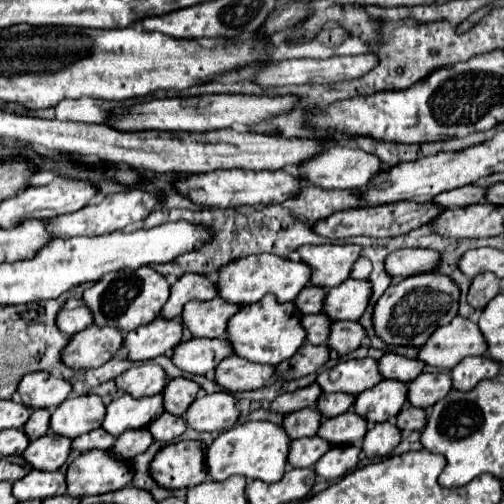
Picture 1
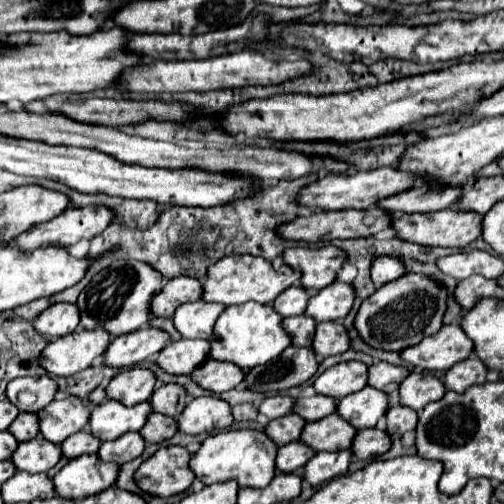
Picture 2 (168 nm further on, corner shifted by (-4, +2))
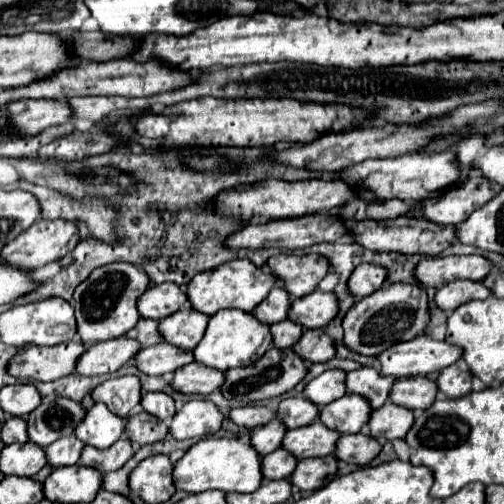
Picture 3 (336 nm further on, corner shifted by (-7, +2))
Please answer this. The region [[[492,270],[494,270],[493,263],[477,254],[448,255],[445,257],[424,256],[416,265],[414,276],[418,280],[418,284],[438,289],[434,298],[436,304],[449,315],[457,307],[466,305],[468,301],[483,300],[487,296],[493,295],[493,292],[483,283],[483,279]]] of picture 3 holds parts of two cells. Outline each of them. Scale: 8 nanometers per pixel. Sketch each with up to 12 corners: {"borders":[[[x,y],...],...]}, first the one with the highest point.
{"borders":[[[477,254],[424,256],[418,284],[483,282],[493,263]],[[483,282],[447,283],[436,292],[437,306],[448,315],[468,301],[493,295]]]}

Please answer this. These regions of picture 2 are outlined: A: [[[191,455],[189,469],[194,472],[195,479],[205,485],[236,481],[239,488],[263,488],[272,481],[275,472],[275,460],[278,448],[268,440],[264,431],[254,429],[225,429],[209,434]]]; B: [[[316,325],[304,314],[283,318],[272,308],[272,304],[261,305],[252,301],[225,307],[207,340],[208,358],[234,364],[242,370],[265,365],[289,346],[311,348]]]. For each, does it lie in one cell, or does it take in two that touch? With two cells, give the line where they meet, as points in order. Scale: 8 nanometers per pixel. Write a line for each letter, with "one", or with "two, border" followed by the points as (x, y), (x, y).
A: one
B: two, border (282, 317), (280, 325), (290, 338), (291, 345)

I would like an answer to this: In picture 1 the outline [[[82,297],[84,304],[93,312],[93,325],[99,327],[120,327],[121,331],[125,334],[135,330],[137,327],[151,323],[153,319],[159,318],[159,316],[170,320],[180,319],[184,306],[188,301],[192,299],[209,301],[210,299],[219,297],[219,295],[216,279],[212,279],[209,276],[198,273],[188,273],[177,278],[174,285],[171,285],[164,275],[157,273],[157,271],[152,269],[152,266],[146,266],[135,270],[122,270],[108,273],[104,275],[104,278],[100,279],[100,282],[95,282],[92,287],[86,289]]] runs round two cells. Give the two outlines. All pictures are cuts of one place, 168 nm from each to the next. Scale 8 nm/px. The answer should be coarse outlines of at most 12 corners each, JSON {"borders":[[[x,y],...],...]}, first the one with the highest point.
{"borders":[[[152,266],[86,289],[93,325],[125,334],[159,318],[171,284]],[[184,274],[171,285],[161,316],[180,319],[188,301],[219,297],[216,279]]]}

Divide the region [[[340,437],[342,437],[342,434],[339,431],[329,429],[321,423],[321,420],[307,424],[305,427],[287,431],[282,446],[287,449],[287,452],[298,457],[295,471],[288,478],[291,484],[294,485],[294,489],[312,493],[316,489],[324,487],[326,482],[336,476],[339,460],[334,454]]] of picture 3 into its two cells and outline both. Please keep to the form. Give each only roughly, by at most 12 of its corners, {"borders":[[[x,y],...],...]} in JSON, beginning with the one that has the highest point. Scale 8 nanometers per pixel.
{"borders":[[[321,420],[288,430],[282,446],[298,459],[335,454],[339,431]],[[334,454],[298,459],[288,480],[312,493],[336,476]]]}

